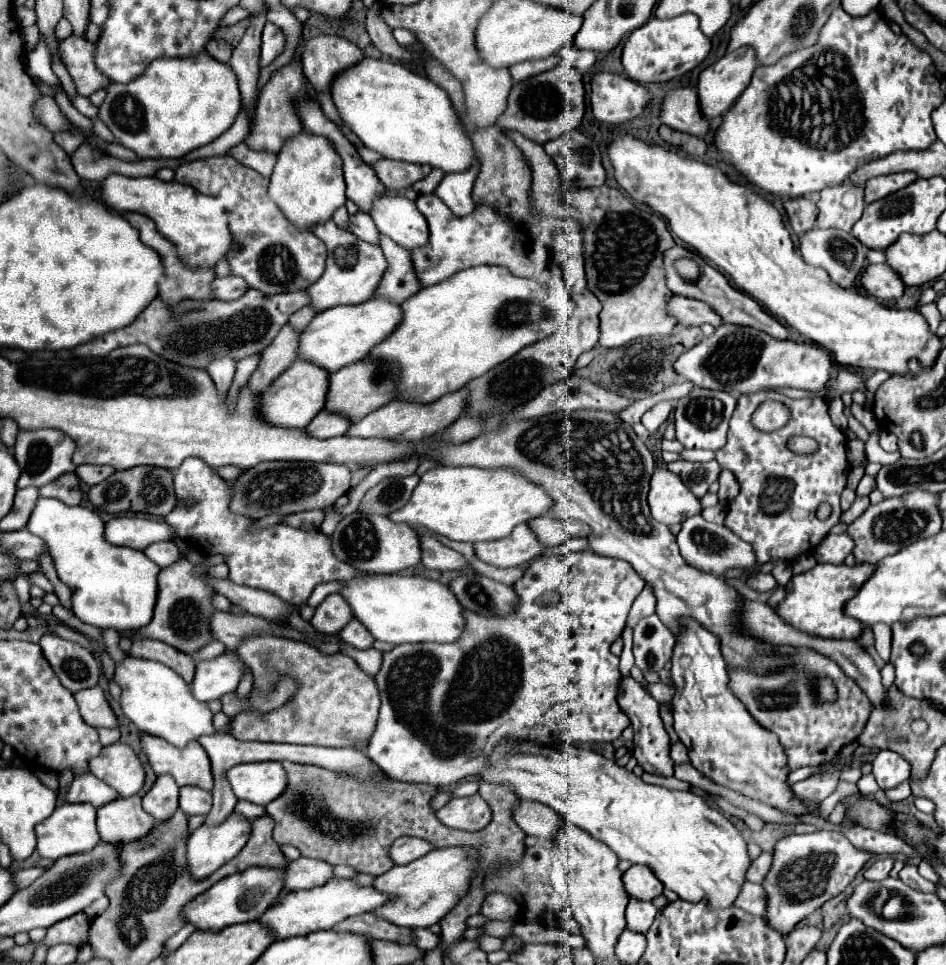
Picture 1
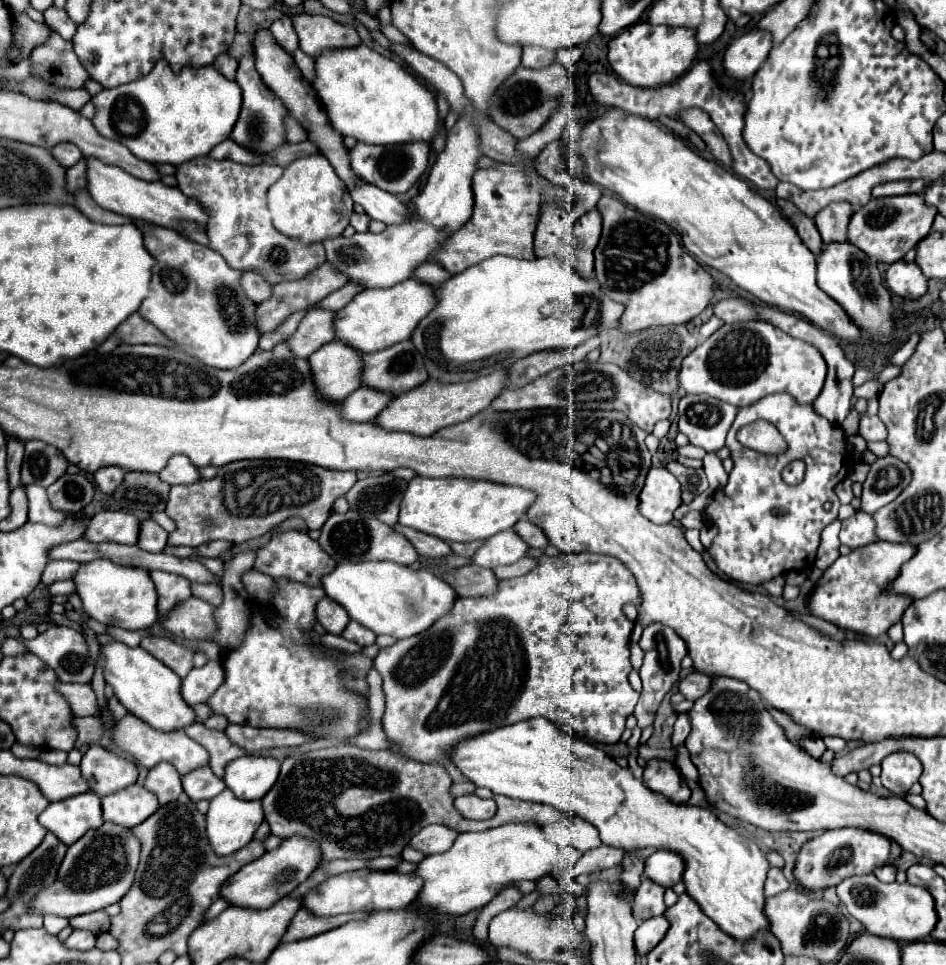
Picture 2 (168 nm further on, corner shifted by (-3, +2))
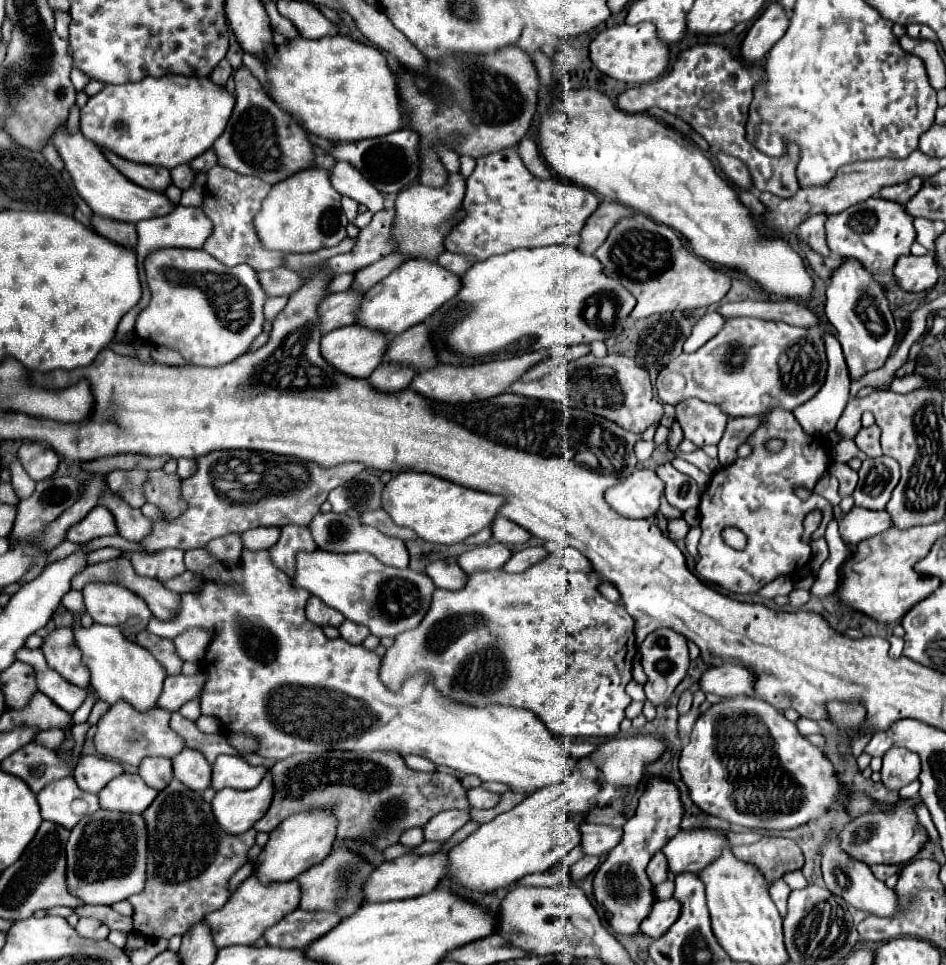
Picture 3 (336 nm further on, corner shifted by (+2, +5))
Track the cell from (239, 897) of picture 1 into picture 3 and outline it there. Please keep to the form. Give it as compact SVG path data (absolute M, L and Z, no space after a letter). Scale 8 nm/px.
M301 811L301 813L289 815L279 823L279 827L275 827L269 843L265 845L259 859L255 861L259 863L259 869L255 871L255 875L263 883L295 879L309 867L321 863L331 853L335 831L337 831L337 819L331 811Z

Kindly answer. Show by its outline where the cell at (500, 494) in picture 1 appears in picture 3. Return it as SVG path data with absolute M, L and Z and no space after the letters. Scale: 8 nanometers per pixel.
M401 471L383 487L381 503L397 525L409 527L419 539L437 545L453 545L463 543L469 535L489 527L505 499L501 499L501 495L467 489L429 473Z

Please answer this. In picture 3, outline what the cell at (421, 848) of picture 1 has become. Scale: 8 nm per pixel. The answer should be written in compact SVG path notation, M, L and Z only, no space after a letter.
M443 811L439 815L435 815L435 819L431 819L427 823L427 827L423 827L425 839L427 841L447 841L457 829L461 829L467 821L471 819L471 815L467 811Z

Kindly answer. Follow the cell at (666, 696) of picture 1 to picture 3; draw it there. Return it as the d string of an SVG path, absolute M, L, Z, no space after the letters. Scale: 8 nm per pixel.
M723 663L719 667L711 667L701 677L701 689L705 693L715 693L721 697L735 695L755 695L755 673L749 667L737 663Z

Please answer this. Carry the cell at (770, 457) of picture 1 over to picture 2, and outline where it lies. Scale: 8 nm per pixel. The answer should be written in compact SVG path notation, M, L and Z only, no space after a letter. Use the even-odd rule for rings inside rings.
M782 392L740 408L728 432L726 446L734 460L734 470L728 476L728 484L718 490L718 498L714 498L704 512L720 530L710 546L710 556L718 568L734 580L762 584L782 572L812 566L822 528L838 518L840 500L834 488L848 476L842 468L850 466L852 460L844 430L820 416L812 404L796 404L790 394ZM758 418L776 424L788 444L786 452L758 454L736 440L736 432ZM796 458L806 462L806 474L798 486L790 486L782 480L782 470ZM824 502L832 502L830 512L822 508Z

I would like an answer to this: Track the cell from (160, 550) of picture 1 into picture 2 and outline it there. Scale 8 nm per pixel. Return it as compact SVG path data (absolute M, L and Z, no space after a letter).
M154 520L142 522L142 530L140 530L140 538L138 538L138 546L142 550L162 552L166 542L168 542L168 532L162 526L158 526Z

